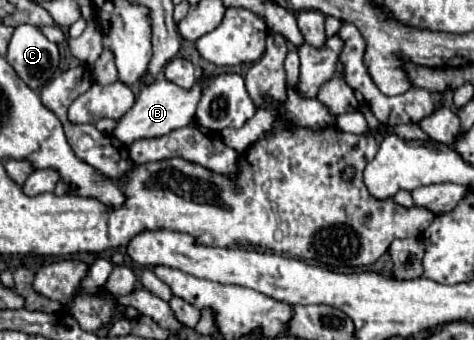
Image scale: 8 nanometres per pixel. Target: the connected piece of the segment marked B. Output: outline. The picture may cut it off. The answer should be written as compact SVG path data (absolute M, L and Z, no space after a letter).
M168 80L152 82L142 88L140 96L136 98L136 104L116 122L112 136L126 146L134 144L136 140L142 140L142 138L166 136L176 128L184 128L184 126L192 124L198 100L200 100L200 82L196 82L196 86L192 90L184 90Z

